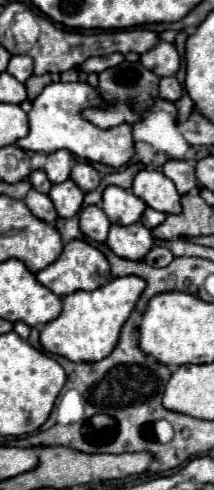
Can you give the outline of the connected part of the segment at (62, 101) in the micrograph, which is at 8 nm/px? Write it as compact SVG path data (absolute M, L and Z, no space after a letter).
M51 83L47 85L41 95L33 101L33 107L29 111L29 133L27 137L19 139L17 145L25 151L39 151L39 153L55 153L59 149L67 149L73 155L87 159L87 161L99 161L111 167L125 165L133 155L133 139L131 139L131 127L121 125L113 129L99 129L85 121L79 113L83 107L101 103L97 91L87 83Z

